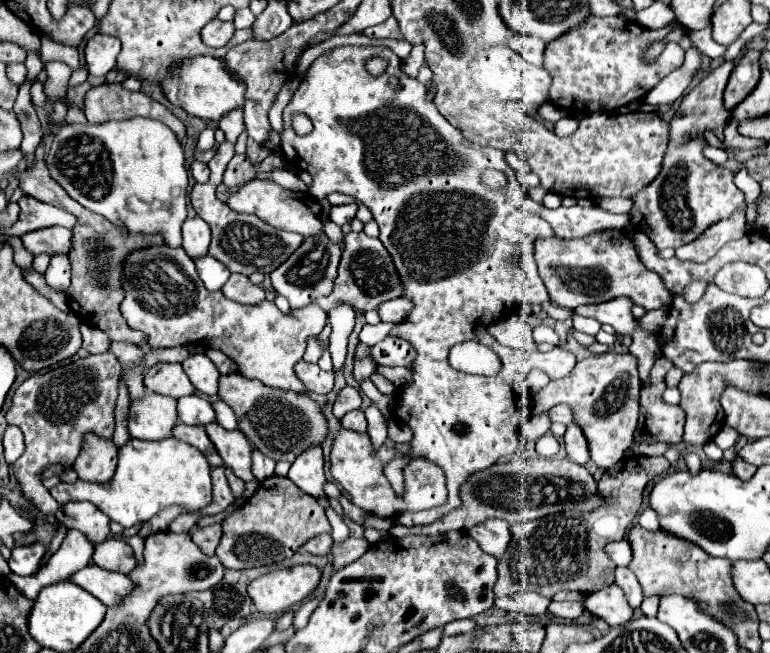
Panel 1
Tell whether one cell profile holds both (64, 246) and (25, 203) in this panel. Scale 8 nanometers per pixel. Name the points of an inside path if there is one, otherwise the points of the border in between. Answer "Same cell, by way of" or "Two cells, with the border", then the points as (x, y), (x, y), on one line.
Two cells, with the border (21, 237), (28, 232), (57, 225), (72, 229)

